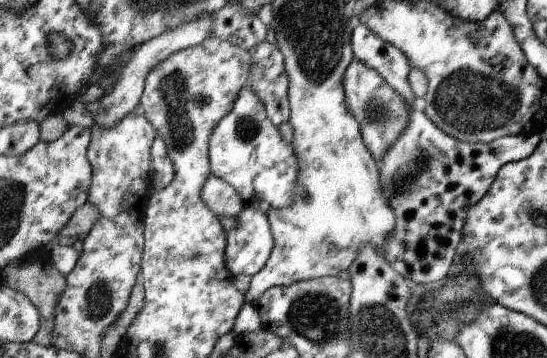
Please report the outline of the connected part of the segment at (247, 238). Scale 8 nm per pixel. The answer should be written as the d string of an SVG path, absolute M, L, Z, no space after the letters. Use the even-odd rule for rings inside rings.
M246 204L235 218L237 225L226 232L227 269L235 276L252 276L265 267L274 246L269 220Z

